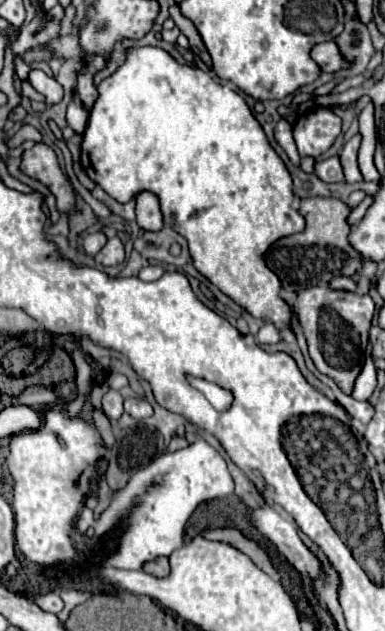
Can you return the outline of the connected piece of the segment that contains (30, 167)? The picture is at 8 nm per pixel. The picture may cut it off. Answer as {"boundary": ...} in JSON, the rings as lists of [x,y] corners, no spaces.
{"boundary":[[[36,143],[32,149],[26,149],[22,155],[20,171],[32,179],[44,183],[50,193],[56,197],[56,207],[62,215],[70,215],[76,209],[76,191],[70,185],[68,177],[58,165],[58,157],[52,147]]]}

